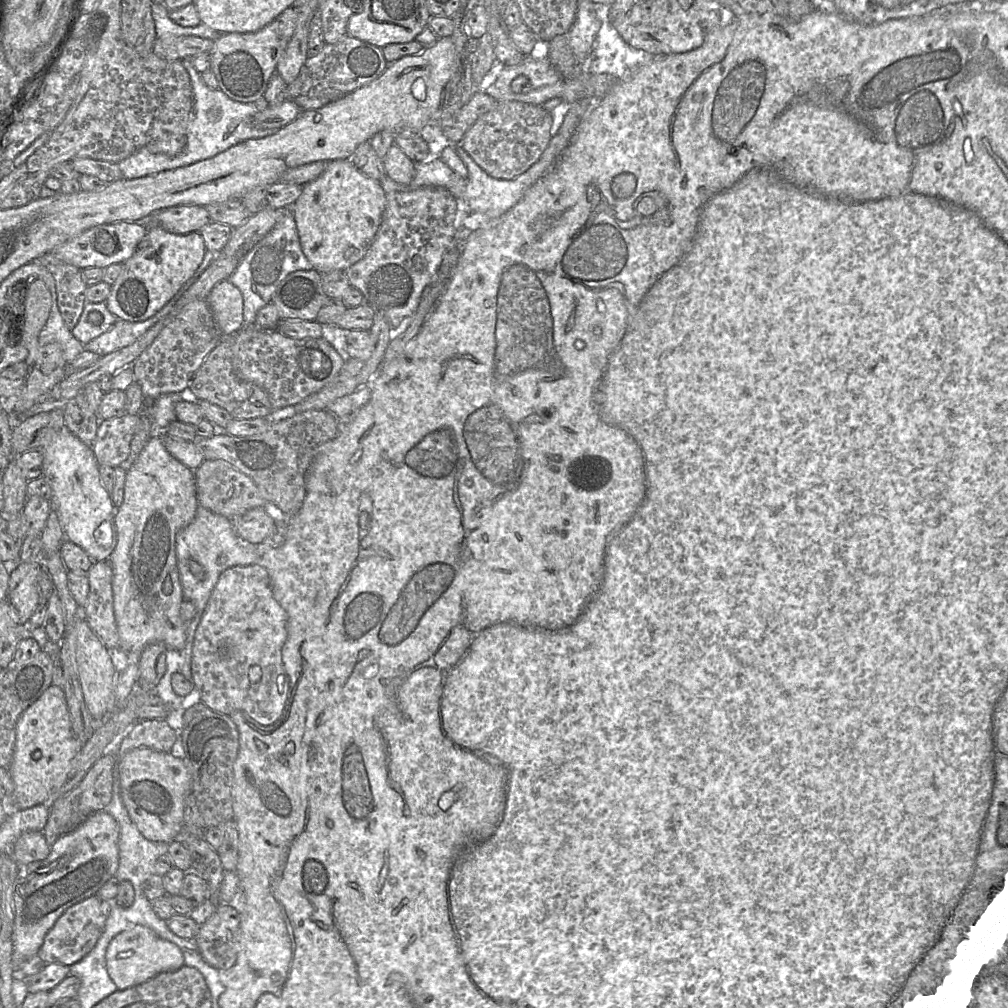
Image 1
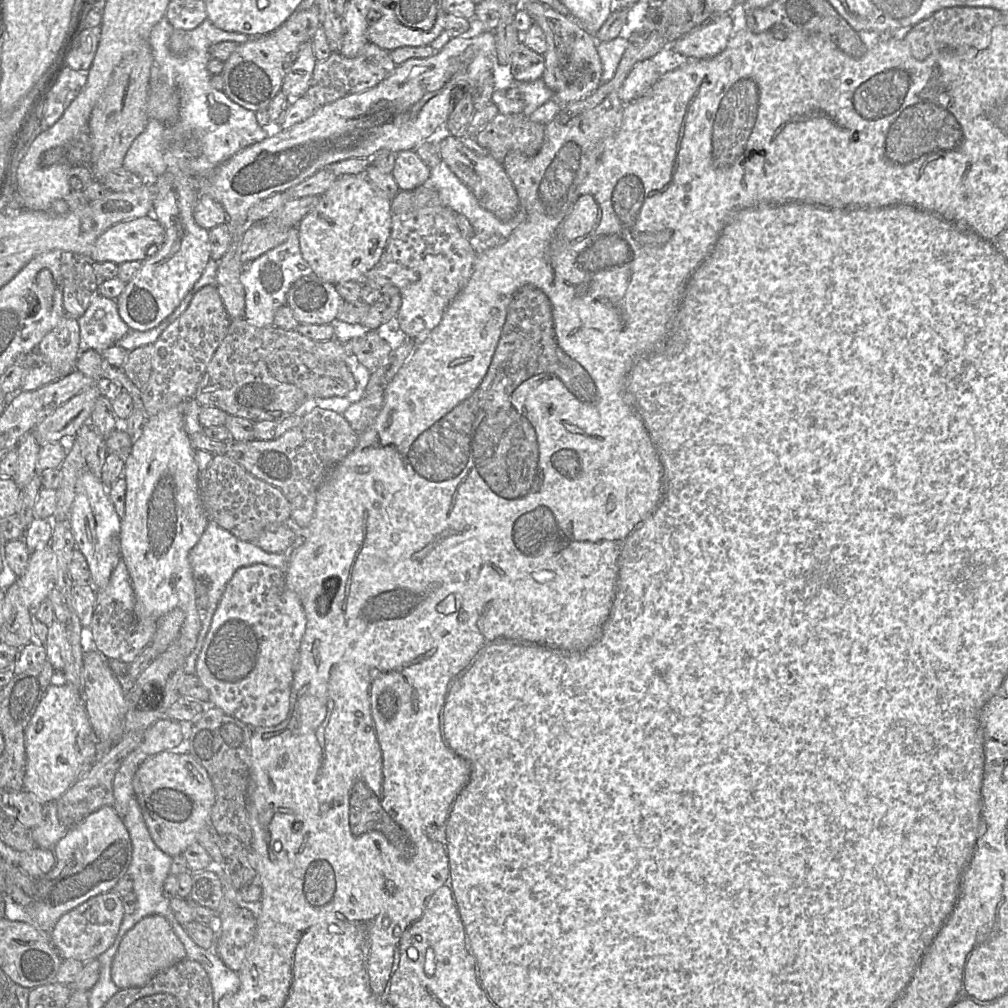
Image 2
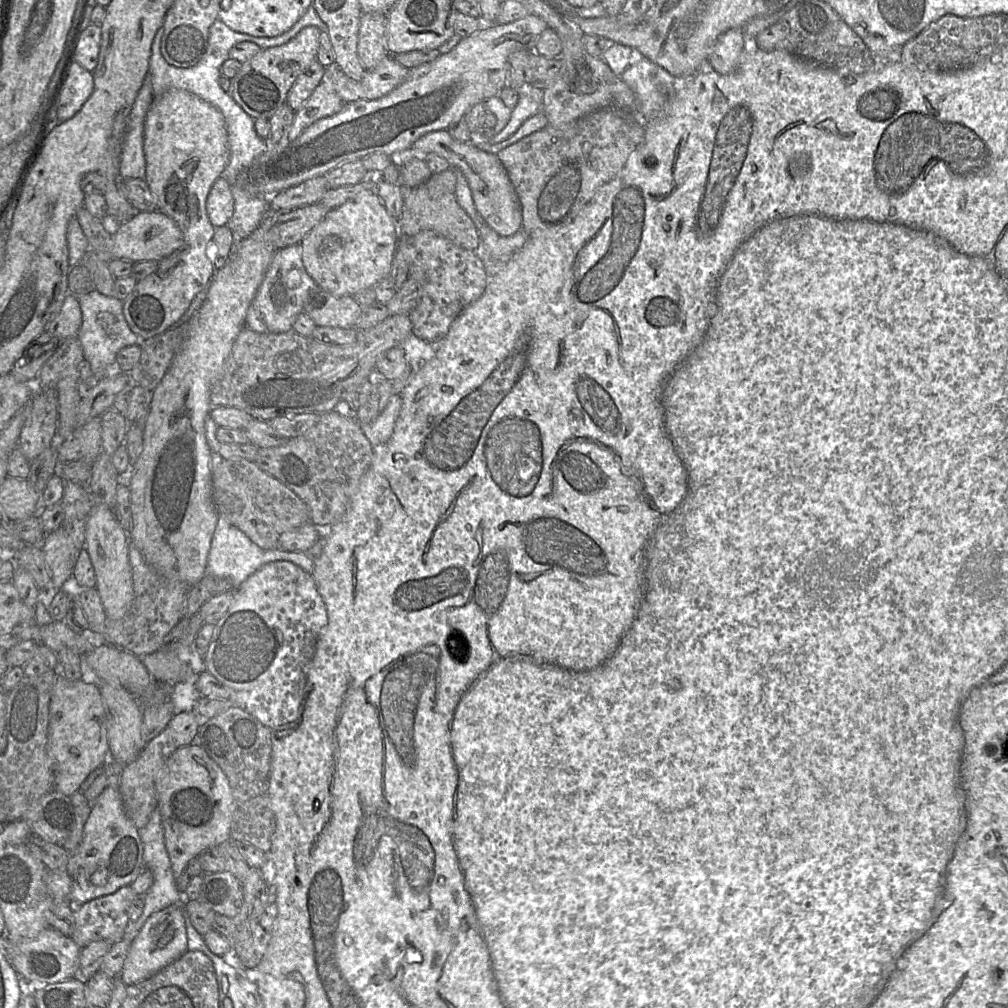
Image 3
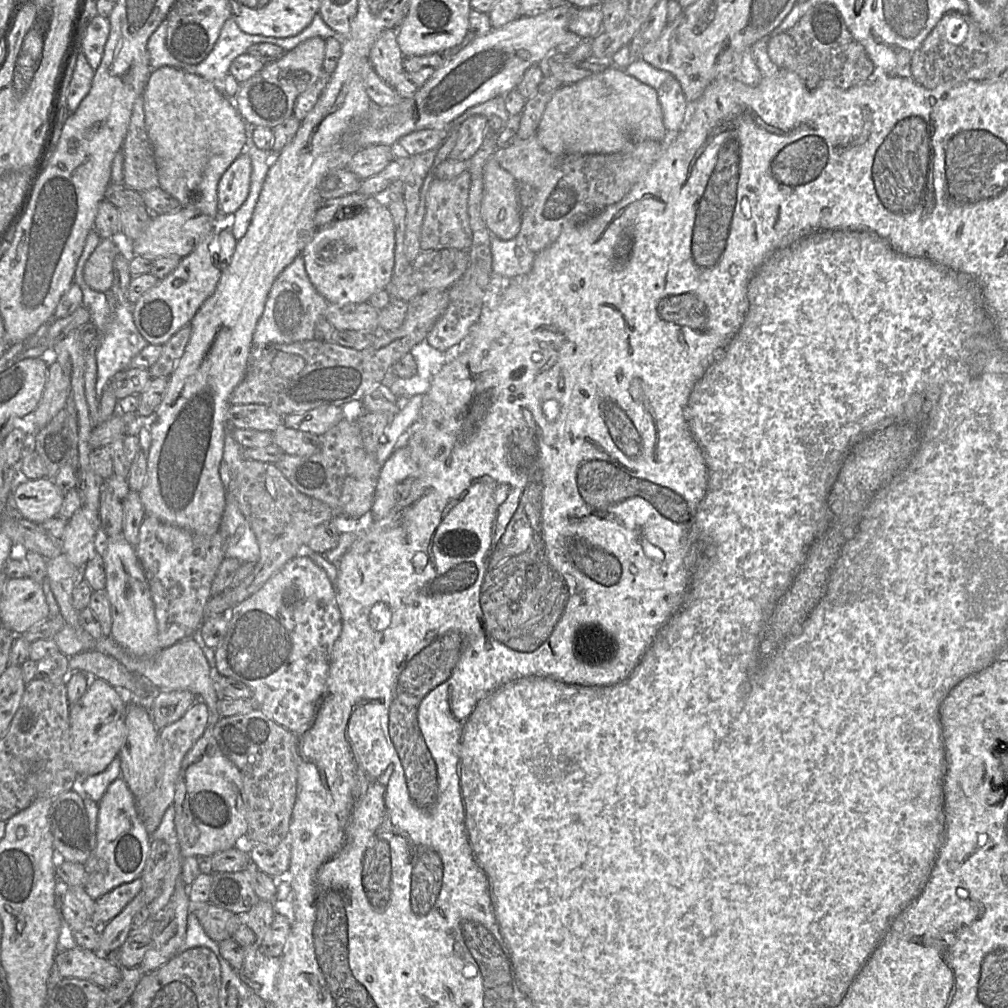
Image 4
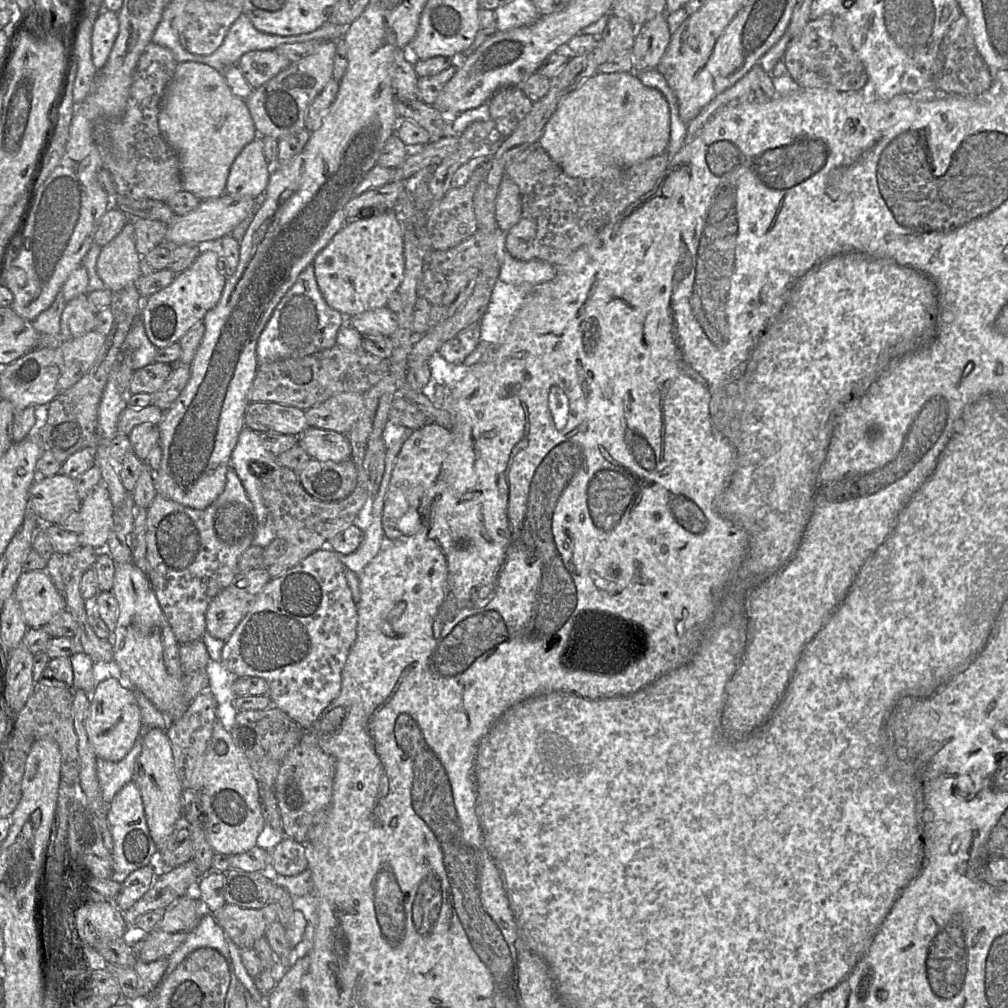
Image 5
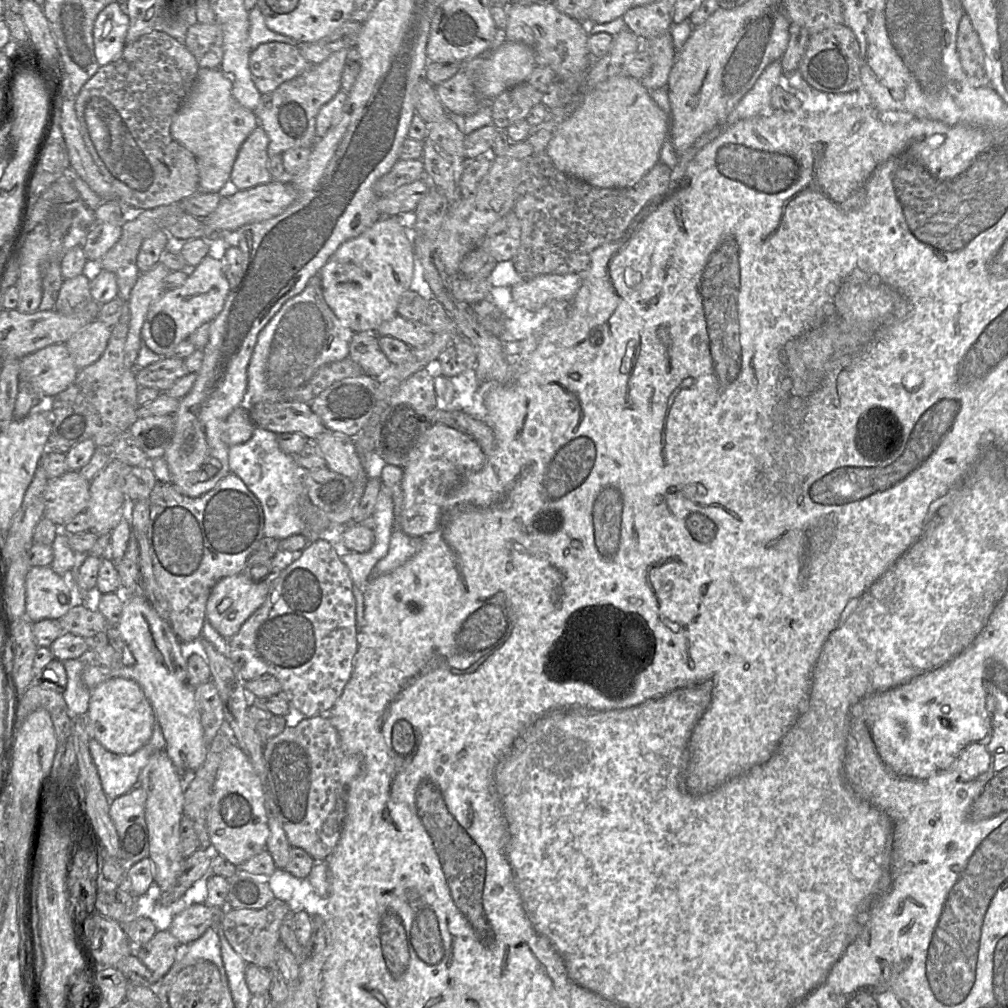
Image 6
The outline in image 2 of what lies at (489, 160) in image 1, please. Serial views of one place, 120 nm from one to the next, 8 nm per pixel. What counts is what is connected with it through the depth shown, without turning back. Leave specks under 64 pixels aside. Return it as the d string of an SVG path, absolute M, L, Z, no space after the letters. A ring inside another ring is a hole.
M498 113L481 129L476 141L502 164L511 151L518 151L526 156L536 155L544 142L545 126L531 121L524 114Z

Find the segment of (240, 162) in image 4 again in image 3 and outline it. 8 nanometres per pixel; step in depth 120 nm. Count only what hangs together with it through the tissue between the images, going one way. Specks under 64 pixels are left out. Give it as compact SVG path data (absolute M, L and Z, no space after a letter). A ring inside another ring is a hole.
M222 177L213 184L207 197L206 210L214 227L226 225L235 212L232 186Z

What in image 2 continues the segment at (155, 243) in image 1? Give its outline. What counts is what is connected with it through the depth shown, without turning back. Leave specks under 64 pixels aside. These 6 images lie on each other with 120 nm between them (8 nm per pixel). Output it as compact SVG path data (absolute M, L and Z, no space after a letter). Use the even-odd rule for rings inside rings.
M167 166L166 171L157 178L155 182L155 196L152 203L152 215L159 221L162 227L165 230L166 238L164 243L159 246L159 250L153 256L148 259L142 261L140 269L134 274L134 276L126 283L125 288L116 298L118 313L121 319L127 324L130 329L145 331L149 330L153 327L158 326L167 316L169 316L176 307L184 300L184 298L188 295L188 293L193 289L194 285L201 278L204 273L211 257L210 257L210 243L209 243L209 231L205 228L199 226L194 219L194 208L199 200L200 194L199 192L192 186L192 178L189 175L186 175L182 172L179 166Z

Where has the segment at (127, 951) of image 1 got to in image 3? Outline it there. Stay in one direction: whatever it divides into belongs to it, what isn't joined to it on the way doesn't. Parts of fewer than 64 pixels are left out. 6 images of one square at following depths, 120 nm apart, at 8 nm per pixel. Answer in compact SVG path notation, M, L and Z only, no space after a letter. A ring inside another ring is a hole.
M184 903L174 904L152 914L130 944L128 955L118 977L126 986L148 979L179 959L187 951Z

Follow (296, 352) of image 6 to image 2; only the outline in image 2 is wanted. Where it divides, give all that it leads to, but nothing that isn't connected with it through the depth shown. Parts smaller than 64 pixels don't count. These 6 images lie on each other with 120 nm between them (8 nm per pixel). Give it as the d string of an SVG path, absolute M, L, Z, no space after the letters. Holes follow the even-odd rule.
M289 227L286 240L248 264L240 276L245 292L244 319L260 328L273 326L275 312L287 304L287 294L291 286L300 278L311 274L313 270L300 250L298 227Z

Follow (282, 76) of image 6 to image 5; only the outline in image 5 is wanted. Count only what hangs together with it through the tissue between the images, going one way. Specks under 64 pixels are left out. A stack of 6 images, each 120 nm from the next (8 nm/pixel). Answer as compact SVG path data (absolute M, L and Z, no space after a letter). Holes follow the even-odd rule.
M255 50L245 53L238 67L248 84L258 88L286 69L291 64L285 56L271 50Z

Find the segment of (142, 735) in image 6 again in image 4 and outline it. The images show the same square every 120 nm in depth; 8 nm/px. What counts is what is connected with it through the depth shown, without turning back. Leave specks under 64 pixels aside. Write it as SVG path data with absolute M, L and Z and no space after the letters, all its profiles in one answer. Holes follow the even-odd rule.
M97 678L83 696L69 707L71 762L79 778L102 772L126 740L127 703L121 693L107 681Z

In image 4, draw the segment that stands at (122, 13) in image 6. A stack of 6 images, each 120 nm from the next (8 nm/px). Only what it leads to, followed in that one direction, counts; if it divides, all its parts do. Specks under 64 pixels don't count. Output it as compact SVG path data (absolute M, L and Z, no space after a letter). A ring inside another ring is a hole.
M97 15L87 27L81 41L81 51L88 63L96 70L103 57L104 47L110 32L108 17Z

